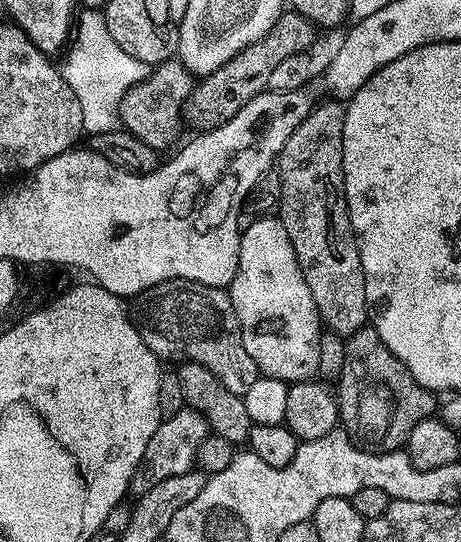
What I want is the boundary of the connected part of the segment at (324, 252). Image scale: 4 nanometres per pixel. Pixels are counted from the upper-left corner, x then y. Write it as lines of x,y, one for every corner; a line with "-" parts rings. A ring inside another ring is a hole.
323,103
320,107
312,106
308,110
307,116
297,125
297,129
291,131
289,141
281,149
277,157
277,170
281,177
281,201
277,217
285,225
289,233
289,241
293,241
293,253
297,253
297,265
301,265
301,273
305,277
305,285
309,285
309,293
313,293
313,301
319,310
319,318
322,326
330,331
335,331
344,337
352,335
357,329
361,329
368,322
367,298
365,297
365,273
361,269
361,257
359,256
359,246
355,240
355,228
349,221
347,212
347,198
345,197
345,185
343,184
343,113
345,107
339,103

